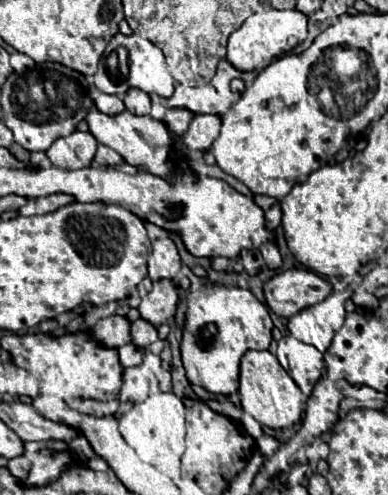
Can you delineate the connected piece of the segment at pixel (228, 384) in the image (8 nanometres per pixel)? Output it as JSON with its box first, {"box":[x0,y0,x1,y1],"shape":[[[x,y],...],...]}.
{"box":[181,285,273,395],"shape":[[[237,285],[203,291],[191,305],[183,325],[181,361],[185,379],[213,395],[233,395],[239,389],[239,363],[249,349],[267,349],[273,321],[269,309],[249,289]]]}

